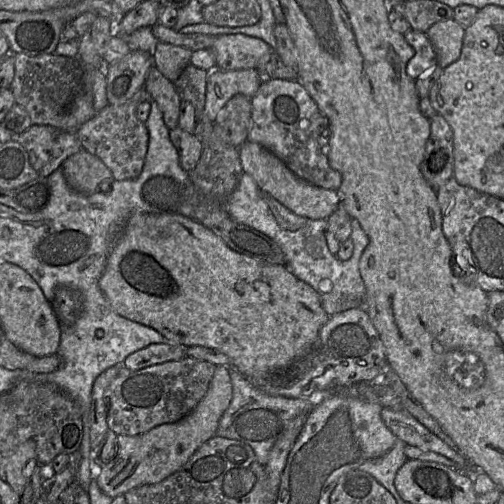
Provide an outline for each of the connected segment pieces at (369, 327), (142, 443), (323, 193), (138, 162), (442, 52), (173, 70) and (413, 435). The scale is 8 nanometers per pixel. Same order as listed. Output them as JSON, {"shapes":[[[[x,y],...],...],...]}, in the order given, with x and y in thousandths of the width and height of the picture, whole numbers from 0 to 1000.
{"shapes":[[[[720,607],[655,627],[617,690],[583,718],[488,750],[498,764],[536,786],[611,790],[625,780],[651,780],[649,776],[685,770],[708,760],[746,758],[756,752],[768,728],[770,718],[760,683]]],[[[433,724],[427,728],[425,744],[409,784],[391,806],[359,833],[347,839],[319,841],[270,865],[232,863],[234,893],[228,909],[202,929],[192,929],[194,935],[188,937],[187,950],[200,974],[220,988],[226,988],[234,982],[246,982],[264,968],[315,958],[357,933],[405,877],[429,863],[437,829],[452,810],[460,794],[460,784],[462,770],[452,728]]],[[[488,280],[474,294],[482,341],[496,347],[518,377],[532,383],[583,425],[621,435],[651,435],[675,403],[669,379],[625,369],[589,351],[567,325],[512,284]]],[[[286,173],[242,208],[212,206],[151,258],[165,296],[194,312],[222,341],[228,357],[270,355],[282,341],[294,296],[296,264],[288,244],[270,232],[280,202],[296,198]]],[[[899,36],[859,48],[843,65],[861,93],[867,129],[875,135],[911,115],[923,56]]],[[[313,83],[304,105],[304,127],[343,165],[377,127],[381,105],[367,93]]],[[[760,810],[756,827],[770,851],[808,883],[827,887],[837,895],[863,897],[901,915],[907,923],[927,923],[927,909],[855,859],[808,813]]]]}

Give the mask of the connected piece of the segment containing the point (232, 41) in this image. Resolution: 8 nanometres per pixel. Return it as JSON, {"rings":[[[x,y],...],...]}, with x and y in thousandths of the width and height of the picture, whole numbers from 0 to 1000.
{"rings":[[[484,67],[433,69],[417,97],[427,109],[429,135],[442,141],[510,137],[516,117],[542,101],[526,81]]]}

